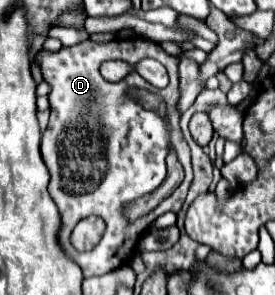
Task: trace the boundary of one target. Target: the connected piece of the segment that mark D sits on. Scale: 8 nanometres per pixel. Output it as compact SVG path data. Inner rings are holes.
M130 37L120 41L108 41L108 43L96 43L92 39L86 39L72 47L62 47L60 51L38 51L36 63L40 65L44 81L50 85L48 101L50 101L50 121L46 131L42 131L40 141L40 153L42 159L50 171L50 183L48 193L54 199L60 215L62 215L62 231L60 231L60 243L64 251L82 267L84 277L104 275L112 269L118 269L136 255L136 247L142 239L142 235L148 231L150 223L156 221L162 213L174 211L178 213L188 187L192 183L192 167L190 167L190 149L182 137L182 131L178 127L180 113L178 113L178 57L168 55L158 43L154 43L148 37ZM152 57L160 61L170 77L168 87L158 89L150 85L146 79L142 79L134 69L118 83L110 83L102 79L100 65L110 59L120 59L130 63L132 67ZM140 87L148 89L152 93L162 95L166 107L168 107L168 121L164 121L158 113L146 111L138 101L130 97L130 89ZM168 145L176 149L178 161L184 165L184 181L176 187L176 191L166 197L152 213L136 219L126 221L122 217L124 203L134 201L142 195L152 193L166 177L166 155ZM98 215L106 223L106 231L100 239L100 243L92 251L76 251L70 243L70 233L76 227L78 221Z

